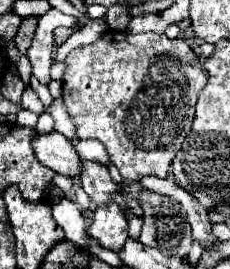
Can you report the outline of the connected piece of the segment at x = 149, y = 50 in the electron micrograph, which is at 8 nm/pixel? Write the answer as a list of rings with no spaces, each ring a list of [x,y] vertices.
[[[107,31],[95,43],[73,49],[67,59],[67,69],[63,75],[63,101],[75,123],[79,139],[97,139],[105,145],[109,159],[119,169],[123,183],[139,181],[145,175],[155,175],[165,179],[169,175],[169,165],[183,139],[187,137],[199,91],[207,83],[207,71],[203,71],[199,57],[187,45],[185,39],[169,39],[159,33],[125,33]]]

